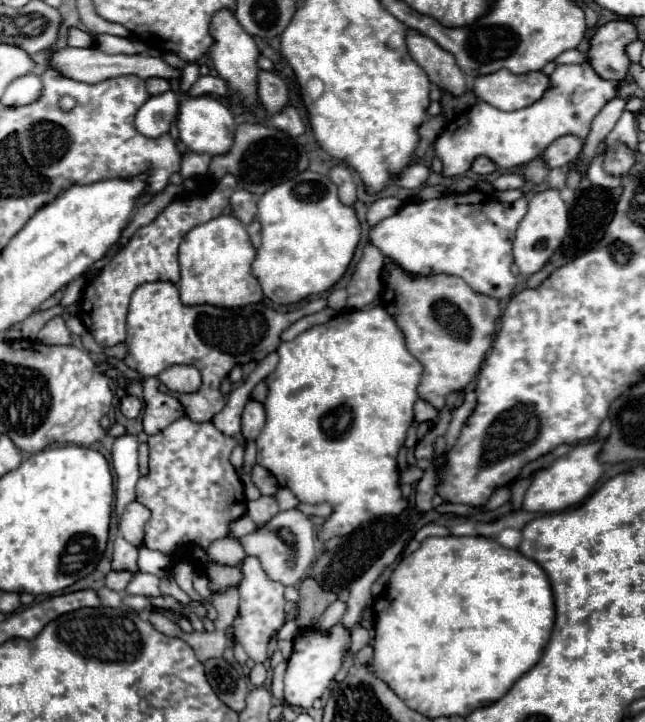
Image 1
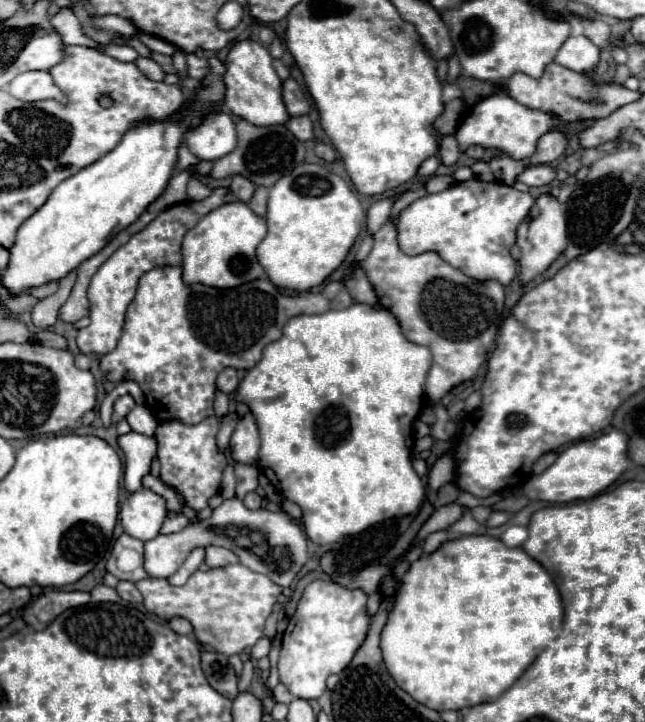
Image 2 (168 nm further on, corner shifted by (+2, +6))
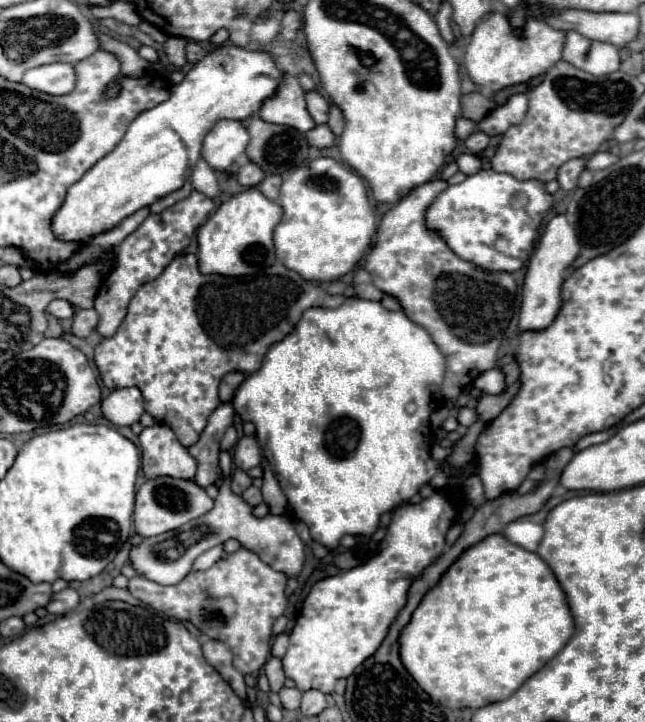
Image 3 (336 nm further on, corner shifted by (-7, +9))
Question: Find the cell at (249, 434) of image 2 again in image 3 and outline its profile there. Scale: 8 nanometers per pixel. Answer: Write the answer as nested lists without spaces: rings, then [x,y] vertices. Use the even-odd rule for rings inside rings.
[[[242,436],[234,446],[234,464],[242,470],[250,470],[260,466],[262,462],[262,448],[256,436]]]

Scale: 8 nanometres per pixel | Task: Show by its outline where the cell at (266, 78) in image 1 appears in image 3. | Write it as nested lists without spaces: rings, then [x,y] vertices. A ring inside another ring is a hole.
[[[316,90],[306,92],[306,104],[308,104],[308,112],[314,118],[316,124],[324,124],[328,122],[328,102],[324,100],[324,96]]]

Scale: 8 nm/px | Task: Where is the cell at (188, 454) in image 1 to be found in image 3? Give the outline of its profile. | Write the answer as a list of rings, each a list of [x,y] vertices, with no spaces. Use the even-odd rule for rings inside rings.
[[[220,404],[212,414],[210,420],[202,432],[202,436],[198,438],[196,444],[188,446],[186,450],[190,452],[190,456],[196,458],[198,462],[198,470],[196,476],[192,478],[200,488],[208,488],[210,484],[214,484],[218,480],[218,454],[220,454],[220,440],[224,436],[224,430],[228,428],[228,424],[232,422],[234,416],[234,408],[232,404]]]

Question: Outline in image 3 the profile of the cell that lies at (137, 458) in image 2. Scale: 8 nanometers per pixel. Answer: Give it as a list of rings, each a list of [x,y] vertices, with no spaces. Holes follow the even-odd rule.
[[[166,424],[144,428],[138,442],[142,448],[142,472],[146,478],[170,476],[190,480],[196,474],[196,460]]]

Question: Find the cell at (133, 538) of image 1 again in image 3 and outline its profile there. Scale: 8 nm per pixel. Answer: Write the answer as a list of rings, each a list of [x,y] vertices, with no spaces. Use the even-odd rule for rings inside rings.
[[[168,476],[146,480],[136,492],[136,510],[134,510],[136,534],[148,538],[148,536],[164,534],[168,530],[176,530],[182,524],[194,520],[196,516],[210,512],[212,506],[214,506],[214,500],[192,480],[180,480],[180,478],[168,478]]]

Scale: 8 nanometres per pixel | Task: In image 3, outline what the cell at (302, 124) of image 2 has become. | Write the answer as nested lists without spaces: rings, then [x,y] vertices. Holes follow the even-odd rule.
[[[318,124],[314,126],[310,132],[304,134],[306,140],[312,144],[312,146],[318,146],[318,148],[324,148],[324,146],[330,146],[334,144],[334,134],[330,132],[330,128],[326,124]]]

